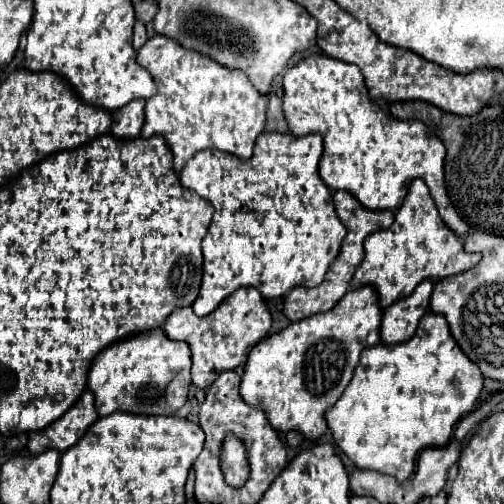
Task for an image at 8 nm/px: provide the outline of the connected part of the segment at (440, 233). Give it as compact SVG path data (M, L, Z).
M415 179L403 205L395 211L393 227L377 231L365 239L365 259L353 273L353 289L373 283L373 287L381 291L381 307L389 307L397 299L411 295L423 279L439 281L469 271L469 267L475 267L479 259L481 255L463 251L461 239L441 221L427 185L421 179Z

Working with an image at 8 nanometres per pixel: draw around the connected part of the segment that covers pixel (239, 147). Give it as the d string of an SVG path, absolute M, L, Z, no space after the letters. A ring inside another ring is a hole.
M163 35L151 37L137 51L137 63L151 71L157 85L157 95L145 103L145 125L141 137L163 135L173 153L173 169L177 173L189 157L203 149L227 151L241 159L253 155L255 139L265 127L269 97L259 95L243 71L229 71L209 57L189 51Z

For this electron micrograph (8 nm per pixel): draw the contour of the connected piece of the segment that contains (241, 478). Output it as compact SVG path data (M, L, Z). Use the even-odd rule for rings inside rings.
M229 434L225 437L221 454L221 469L231 487L243 487L249 479L249 457L243 441Z

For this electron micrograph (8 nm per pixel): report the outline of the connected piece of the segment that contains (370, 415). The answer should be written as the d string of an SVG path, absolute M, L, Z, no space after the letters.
M427 313L413 339L397 345L379 343L361 353L361 365L355 367L349 387L341 399L325 411L325 421L333 433L335 445L359 467L373 469L395 477L397 481L409 479L415 469L417 455L427 447L443 447L453 435L455 423L471 413L479 401L483 389L483 375L469 357L461 353L449 333L449 325L443 315Z

